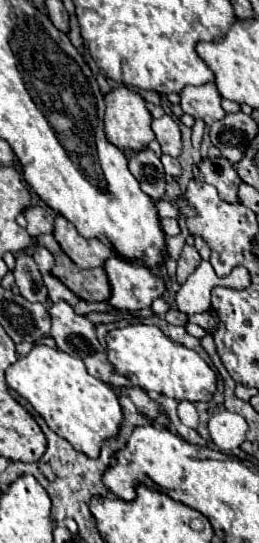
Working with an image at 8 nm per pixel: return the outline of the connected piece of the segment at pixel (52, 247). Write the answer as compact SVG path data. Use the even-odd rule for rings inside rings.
M51 234L39 236L37 244L45 246L55 258L55 266L51 274L57 276L79 298L87 302L105 302L109 298L109 282L103 268L91 268L91 270L77 268Z

